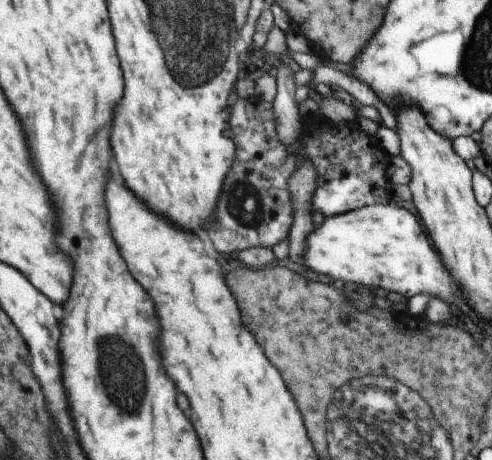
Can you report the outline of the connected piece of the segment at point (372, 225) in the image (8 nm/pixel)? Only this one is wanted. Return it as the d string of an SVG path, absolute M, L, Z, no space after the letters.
M393 204L369 205L343 214L326 216L320 226L312 226L304 240L304 254L300 258L301 264L315 274L323 274L333 282L353 282L371 288L383 288L388 292L401 294L405 300L414 294L425 293L440 298L449 306L451 298L461 298L457 286L453 284L451 276L445 270L445 264L439 262L433 246L429 244L425 232L421 230L419 222L405 212L405 209L395 208Z

